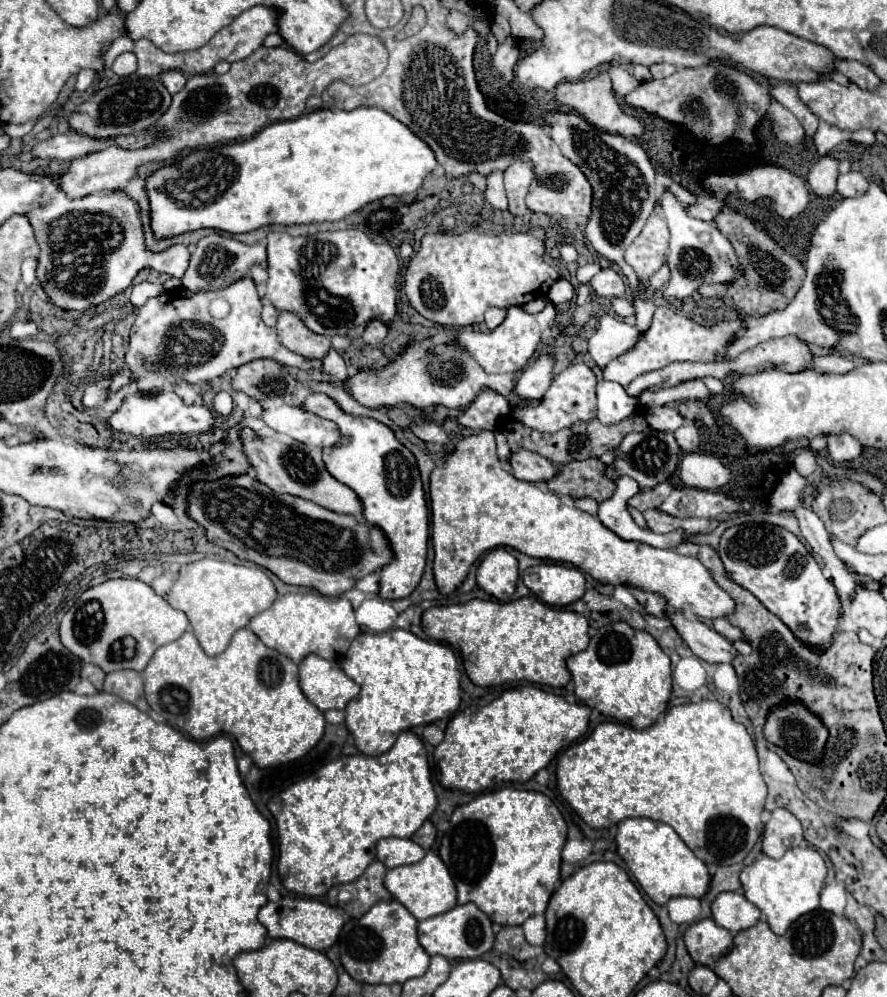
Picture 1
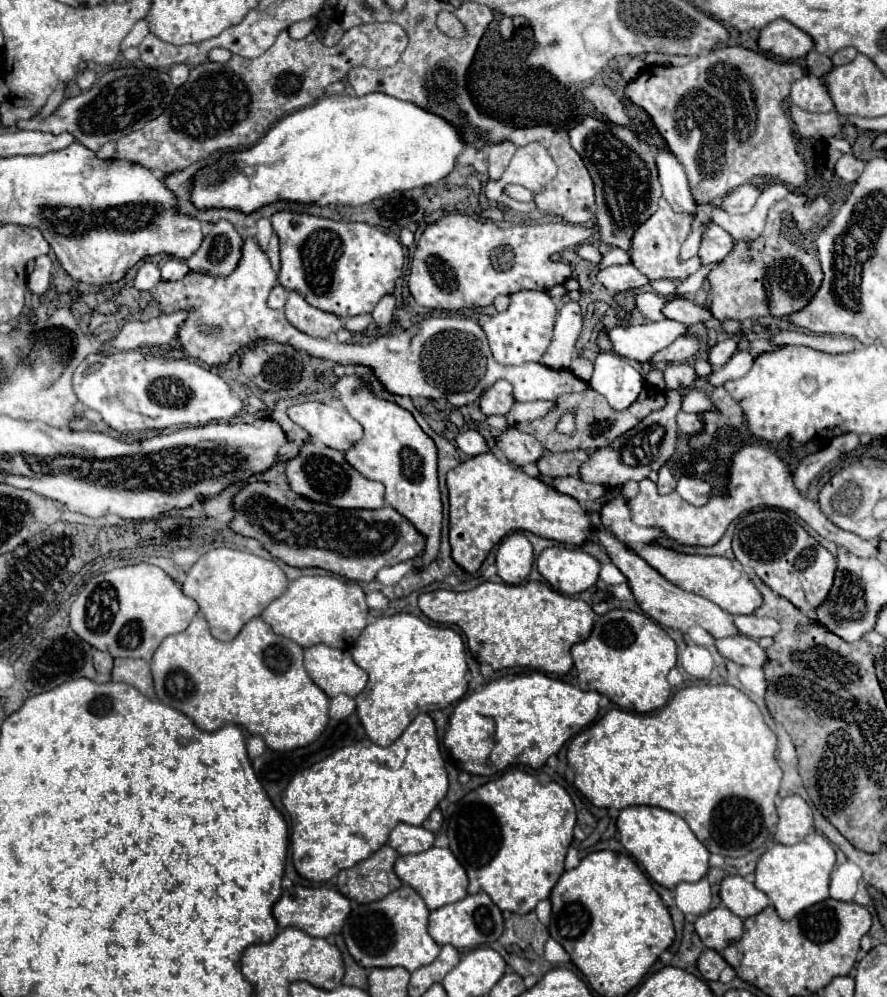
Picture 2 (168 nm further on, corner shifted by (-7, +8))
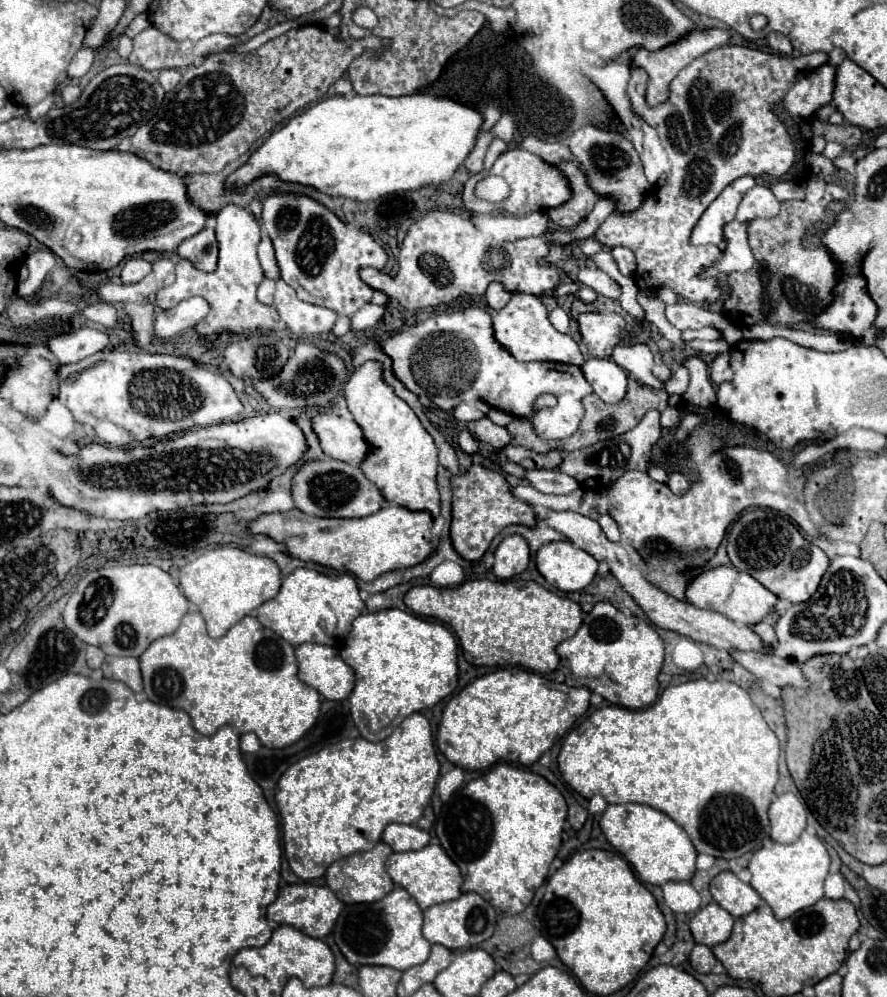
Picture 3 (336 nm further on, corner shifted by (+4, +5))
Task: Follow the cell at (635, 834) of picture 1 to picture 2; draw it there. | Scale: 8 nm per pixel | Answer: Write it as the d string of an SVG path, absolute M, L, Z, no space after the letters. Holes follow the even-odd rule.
M638 805L622 809L616 825L624 849L646 869L650 879L654 879L658 885L674 889L678 883L694 883L708 875L710 851L696 839L682 817L660 807Z

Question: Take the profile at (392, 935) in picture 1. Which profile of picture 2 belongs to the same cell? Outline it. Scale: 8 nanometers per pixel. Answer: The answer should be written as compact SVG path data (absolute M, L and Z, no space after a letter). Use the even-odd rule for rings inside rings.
M406 885L380 901L356 905L342 929L342 937L360 967L404 967L412 973L430 965L440 953L440 945L428 935L428 913L422 897Z

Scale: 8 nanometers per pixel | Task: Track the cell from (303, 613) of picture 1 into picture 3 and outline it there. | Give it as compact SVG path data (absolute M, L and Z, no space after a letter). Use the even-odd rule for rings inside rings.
M295 568L283 578L279 594L261 604L255 616L265 628L285 638L291 646L317 642L341 648L351 632L351 622L359 616L359 612L363 612L365 602L359 598L359 586L349 572L327 576L311 568Z

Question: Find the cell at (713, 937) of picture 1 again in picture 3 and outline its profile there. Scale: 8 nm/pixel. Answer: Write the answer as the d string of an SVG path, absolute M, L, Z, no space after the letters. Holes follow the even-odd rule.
M711 902L691 918L689 928L697 944L715 946L731 936L733 916L723 910L717 902Z

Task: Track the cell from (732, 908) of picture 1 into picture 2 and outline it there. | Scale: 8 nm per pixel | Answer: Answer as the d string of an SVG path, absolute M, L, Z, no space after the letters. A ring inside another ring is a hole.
M740 875L726 877L720 885L720 897L722 903L740 919L748 919L758 915L762 909L770 905L770 899L766 893L758 891L752 883L742 879Z

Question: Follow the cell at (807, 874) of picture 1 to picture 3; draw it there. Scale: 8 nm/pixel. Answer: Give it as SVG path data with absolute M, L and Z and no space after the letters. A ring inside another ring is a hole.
M803 832L795 844L773 842L771 846L759 848L749 862L749 872L755 892L771 906L779 920L785 920L823 898L823 882L829 874L829 852L817 834Z

